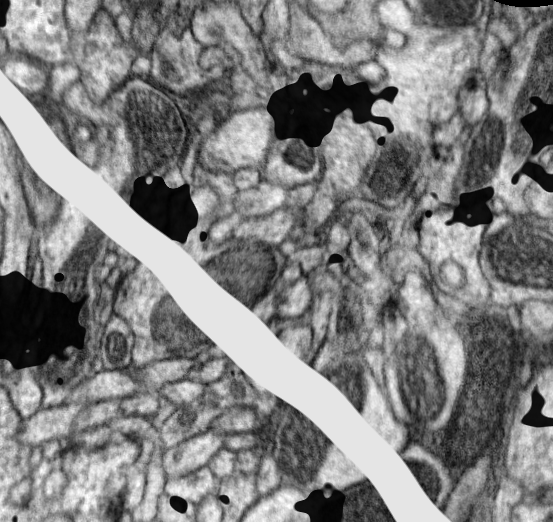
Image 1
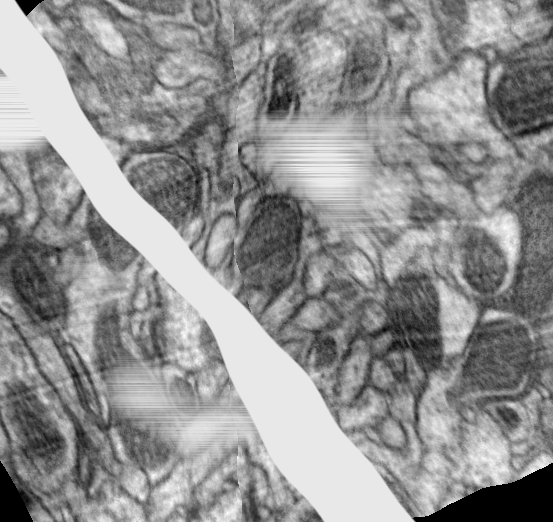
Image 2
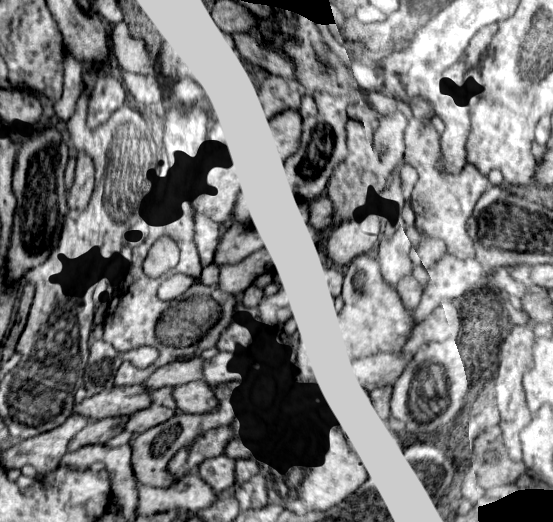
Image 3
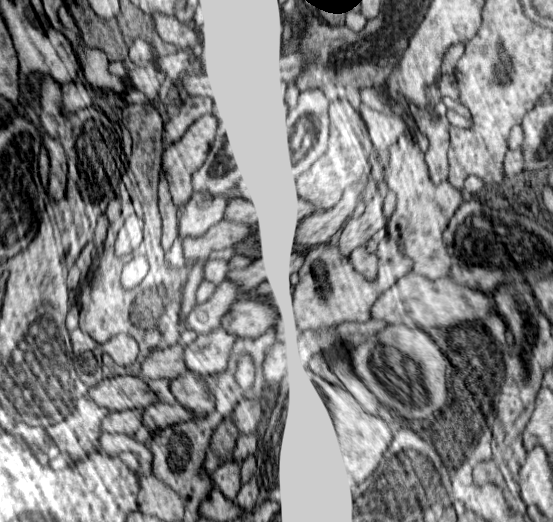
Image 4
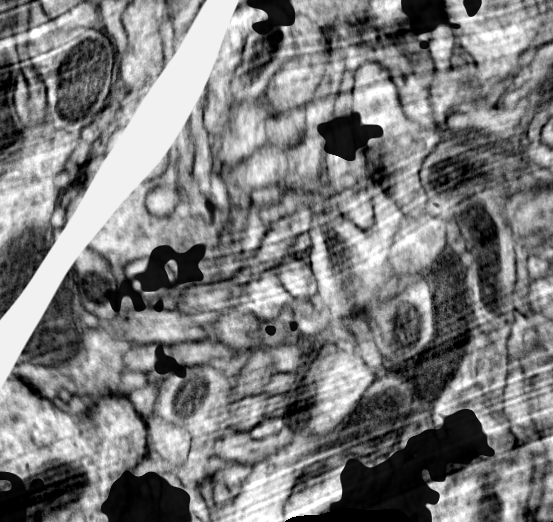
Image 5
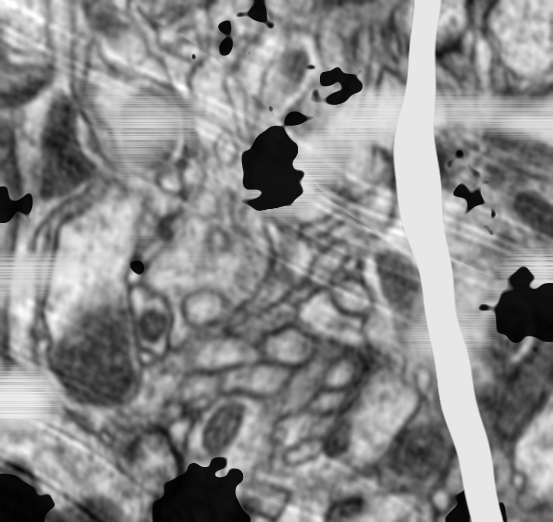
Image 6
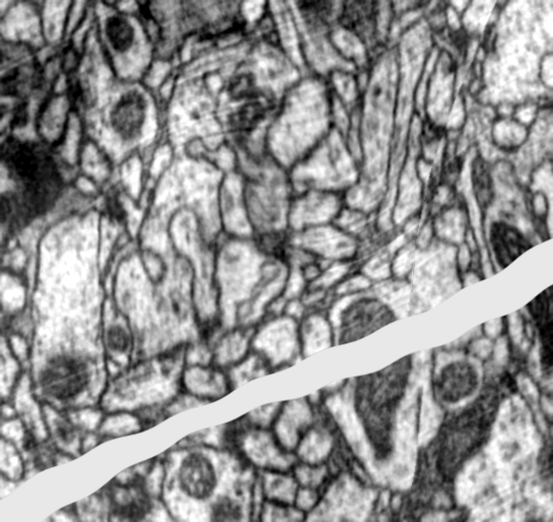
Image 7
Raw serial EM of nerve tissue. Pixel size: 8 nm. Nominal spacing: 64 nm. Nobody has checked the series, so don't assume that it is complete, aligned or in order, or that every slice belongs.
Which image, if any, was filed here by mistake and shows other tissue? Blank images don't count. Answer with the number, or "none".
none

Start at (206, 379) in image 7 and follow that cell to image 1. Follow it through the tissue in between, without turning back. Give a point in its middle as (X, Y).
(111, 384)

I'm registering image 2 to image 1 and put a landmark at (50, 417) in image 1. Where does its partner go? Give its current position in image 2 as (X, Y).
(163, 493)

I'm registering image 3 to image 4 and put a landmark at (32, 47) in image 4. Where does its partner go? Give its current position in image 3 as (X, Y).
(79, 41)

